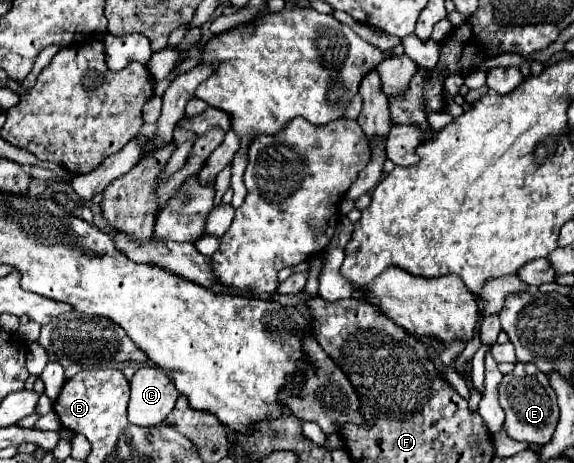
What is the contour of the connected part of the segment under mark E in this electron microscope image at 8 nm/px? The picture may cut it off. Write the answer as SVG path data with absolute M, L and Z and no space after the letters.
M517 363L511 377L505 379L505 429L517 441L547 443L557 425L557 397L547 375L537 371L533 363Z

